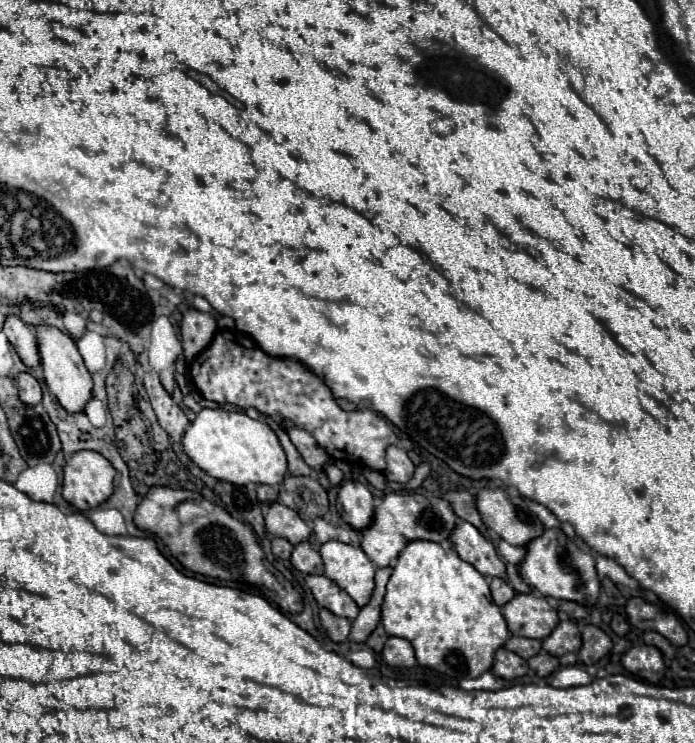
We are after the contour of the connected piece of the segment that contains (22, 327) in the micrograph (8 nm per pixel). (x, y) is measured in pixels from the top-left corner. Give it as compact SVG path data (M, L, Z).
M10 316L6 320L6 324L4 324L4 334L6 334L8 342L14 346L14 350L18 352L20 360L28 368L36 368L40 364L40 354L38 354L38 344L36 344L36 332L32 328L28 328L28 324L24 324L16 316Z

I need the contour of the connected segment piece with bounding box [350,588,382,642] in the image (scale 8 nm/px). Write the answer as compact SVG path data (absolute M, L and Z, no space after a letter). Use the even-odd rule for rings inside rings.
M374 588L370 602L368 602L364 608L360 608L358 618L352 620L350 642L366 642L368 636L372 634L372 630L374 630L374 628L378 626L378 622L380 622L380 607L382 602L380 602L380 598L374 596L374 592L376 592L376 588Z

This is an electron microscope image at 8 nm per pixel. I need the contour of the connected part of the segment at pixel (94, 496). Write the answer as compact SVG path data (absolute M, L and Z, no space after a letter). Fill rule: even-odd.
M76 452L64 466L62 498L80 512L100 506L114 492L116 470L98 452Z

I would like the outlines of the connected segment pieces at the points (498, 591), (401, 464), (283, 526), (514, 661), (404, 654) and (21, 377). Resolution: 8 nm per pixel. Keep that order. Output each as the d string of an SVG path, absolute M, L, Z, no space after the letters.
M490 578L488 584L490 584L490 592L492 592L494 604L504 606L506 602L510 602L514 598L514 590L508 586L506 580L502 580L502 578Z
M398 446L386 448L386 470L384 476L392 482L408 482L414 474L414 464L408 458L408 454Z
M272 504L264 518L266 518L266 530L272 536L284 538L294 546L306 542L312 534L312 528L294 510L286 508L284 504Z
M500 648L494 656L494 676L512 680L518 676L524 676L528 672L528 662L522 660L520 656L514 656L514 652L506 652L506 648Z
M388 638L384 650L382 650L382 658L386 660L386 664L390 666L398 666L398 668L412 668L416 666L416 658L414 658L414 648L410 648L408 640L402 638Z
M28 372L18 374L16 386L18 386L18 392L20 392L20 400L22 400L26 406L36 406L36 404L42 400L40 384L38 384L38 380L36 380L32 374L28 374Z

